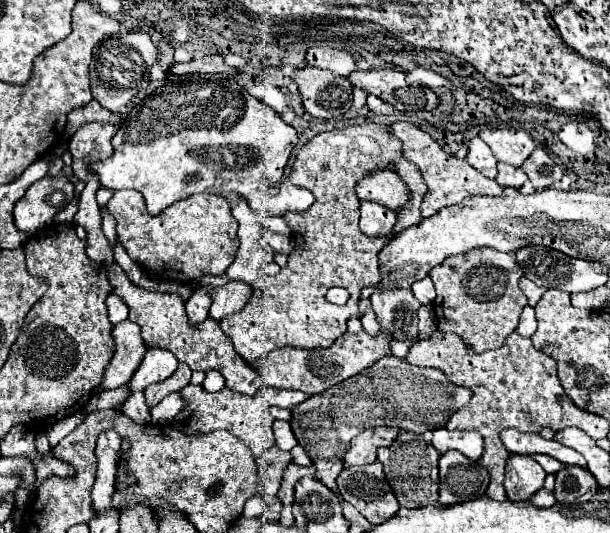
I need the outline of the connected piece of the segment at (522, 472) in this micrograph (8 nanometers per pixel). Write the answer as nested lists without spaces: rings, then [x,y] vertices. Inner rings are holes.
[[[513,454],[507,462],[507,472],[505,472],[505,494],[507,500],[519,502],[519,500],[529,500],[535,492],[543,488],[545,482],[545,470],[531,458],[531,456],[519,456]]]

